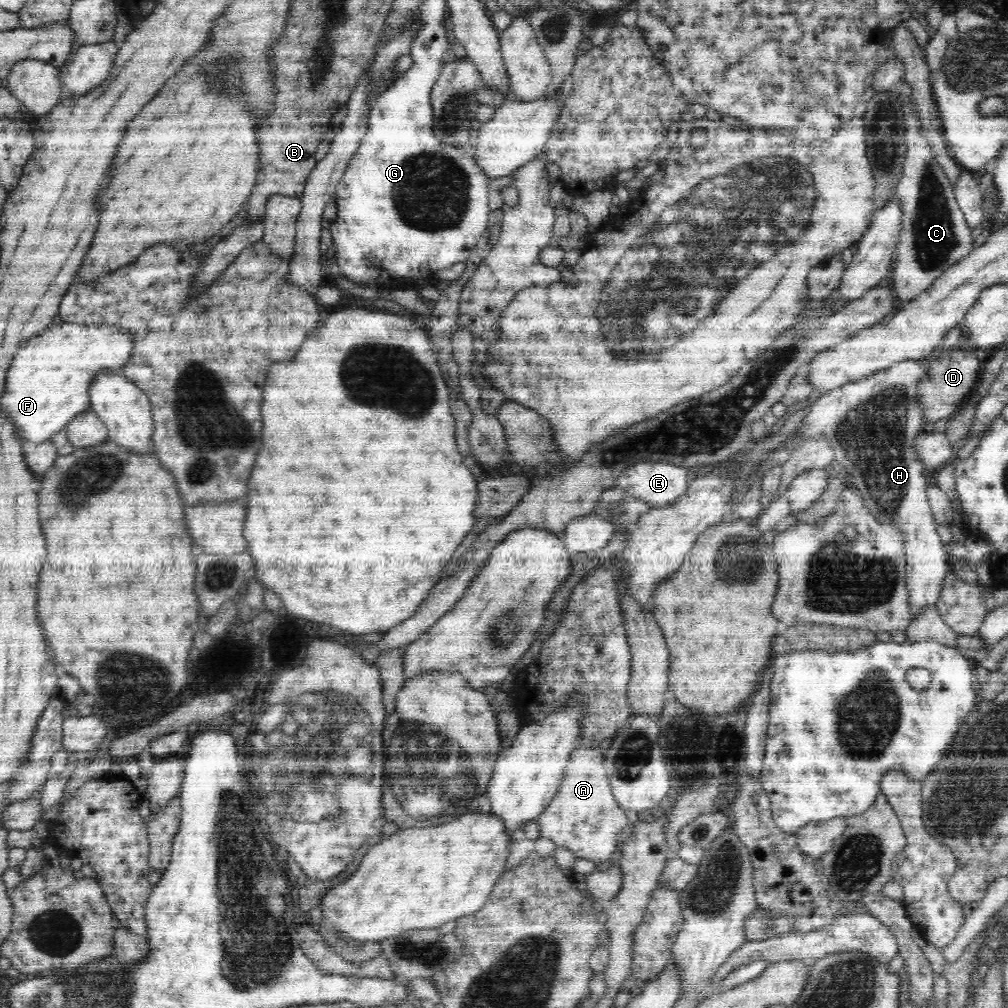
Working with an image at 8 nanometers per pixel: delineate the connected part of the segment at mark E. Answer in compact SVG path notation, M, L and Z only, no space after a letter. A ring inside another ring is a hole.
M641 461L624 470L616 487L645 500L648 507L665 507L676 502L689 485L689 469L666 462Z

